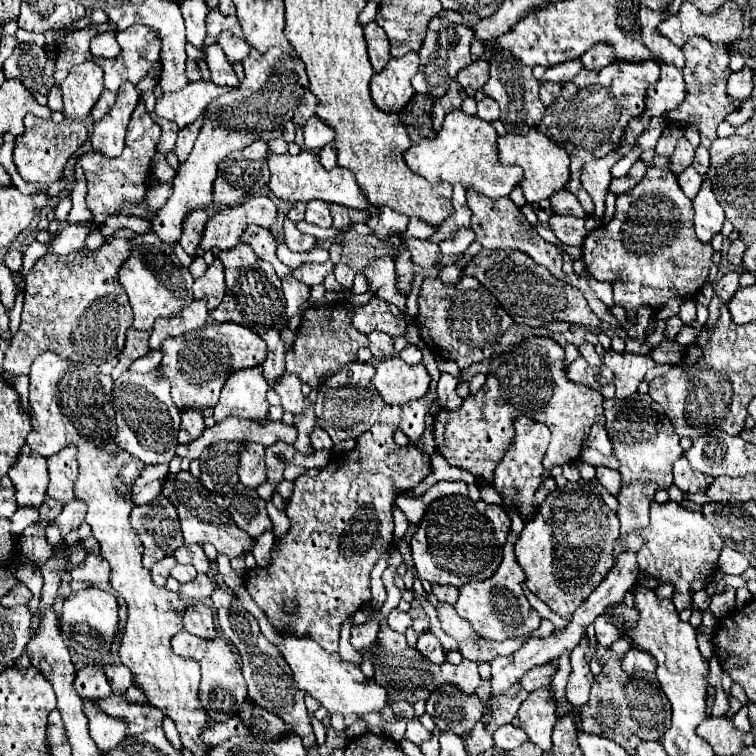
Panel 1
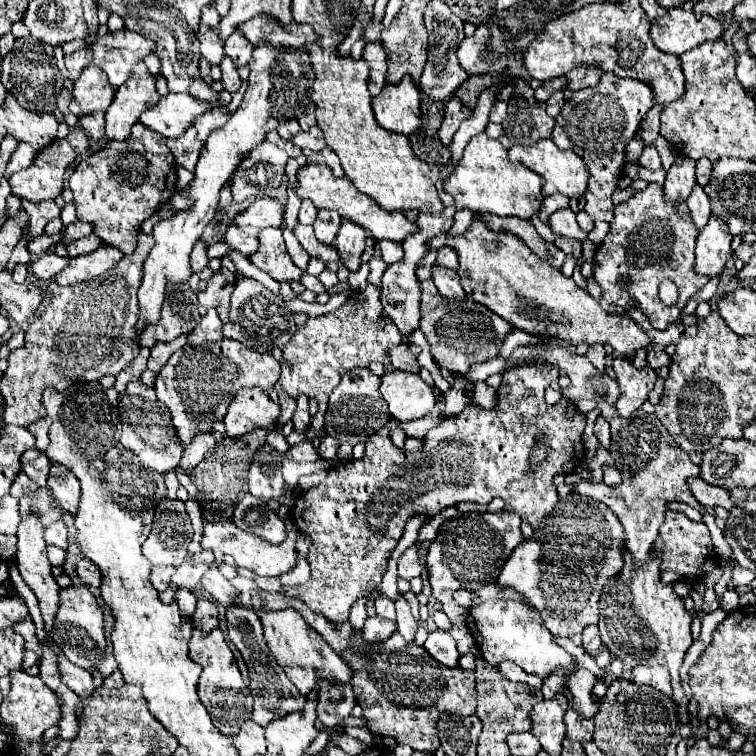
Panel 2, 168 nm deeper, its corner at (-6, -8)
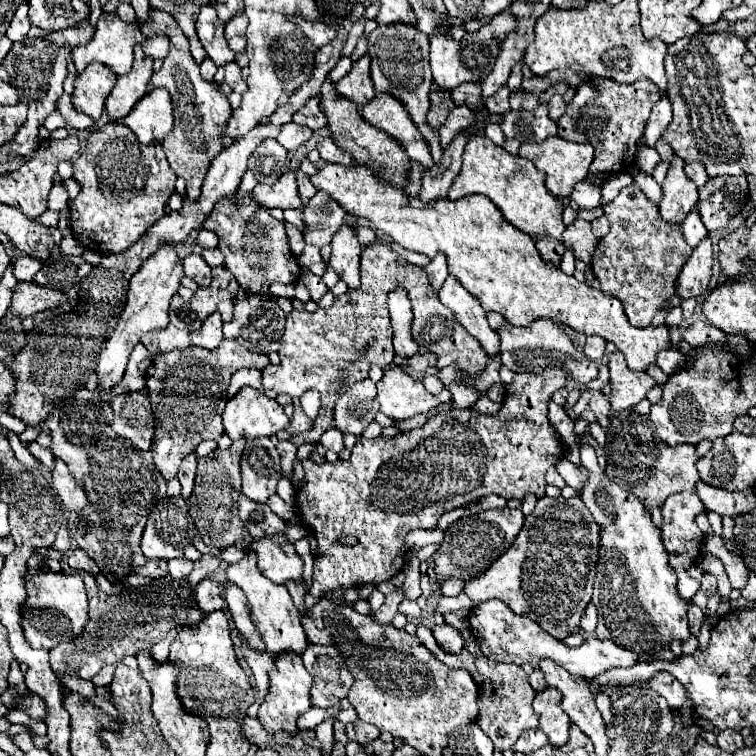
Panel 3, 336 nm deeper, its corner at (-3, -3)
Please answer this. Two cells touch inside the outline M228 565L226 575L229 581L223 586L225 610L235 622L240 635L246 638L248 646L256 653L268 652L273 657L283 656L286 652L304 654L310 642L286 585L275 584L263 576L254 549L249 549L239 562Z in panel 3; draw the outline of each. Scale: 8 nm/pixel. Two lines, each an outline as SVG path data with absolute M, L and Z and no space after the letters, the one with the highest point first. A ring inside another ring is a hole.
M249 549L239 562L228 565L226 574L228 583L238 586L249 599L251 621L258 628L258 633L261 633L266 651L273 657L283 656L286 652L304 654L310 642L303 631L302 617L297 612L296 606L293 605L293 599L289 595L286 585L275 584L263 576L258 568L254 549Z
M226 583L223 586L223 597L226 600L226 612L235 622L240 635L246 638L248 646L256 653L267 652L261 633L258 633L258 628L251 621L250 603L246 594L242 593L239 587L233 583Z

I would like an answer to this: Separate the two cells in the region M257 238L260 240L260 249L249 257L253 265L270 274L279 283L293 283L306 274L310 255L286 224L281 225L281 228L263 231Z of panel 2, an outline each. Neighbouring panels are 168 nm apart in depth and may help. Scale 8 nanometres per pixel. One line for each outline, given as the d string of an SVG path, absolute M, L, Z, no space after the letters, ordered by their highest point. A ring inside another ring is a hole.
M286 224L281 225L281 231L283 231L283 239L287 245L290 257L294 260L295 265L300 267L302 271L306 272L310 255L308 255L304 248L302 248L302 245L300 245L297 237L295 237L292 230L288 229Z
M281 228L263 231L257 238L260 240L260 249L249 257L253 265L270 274L279 283L282 281L293 283L306 274L290 257Z

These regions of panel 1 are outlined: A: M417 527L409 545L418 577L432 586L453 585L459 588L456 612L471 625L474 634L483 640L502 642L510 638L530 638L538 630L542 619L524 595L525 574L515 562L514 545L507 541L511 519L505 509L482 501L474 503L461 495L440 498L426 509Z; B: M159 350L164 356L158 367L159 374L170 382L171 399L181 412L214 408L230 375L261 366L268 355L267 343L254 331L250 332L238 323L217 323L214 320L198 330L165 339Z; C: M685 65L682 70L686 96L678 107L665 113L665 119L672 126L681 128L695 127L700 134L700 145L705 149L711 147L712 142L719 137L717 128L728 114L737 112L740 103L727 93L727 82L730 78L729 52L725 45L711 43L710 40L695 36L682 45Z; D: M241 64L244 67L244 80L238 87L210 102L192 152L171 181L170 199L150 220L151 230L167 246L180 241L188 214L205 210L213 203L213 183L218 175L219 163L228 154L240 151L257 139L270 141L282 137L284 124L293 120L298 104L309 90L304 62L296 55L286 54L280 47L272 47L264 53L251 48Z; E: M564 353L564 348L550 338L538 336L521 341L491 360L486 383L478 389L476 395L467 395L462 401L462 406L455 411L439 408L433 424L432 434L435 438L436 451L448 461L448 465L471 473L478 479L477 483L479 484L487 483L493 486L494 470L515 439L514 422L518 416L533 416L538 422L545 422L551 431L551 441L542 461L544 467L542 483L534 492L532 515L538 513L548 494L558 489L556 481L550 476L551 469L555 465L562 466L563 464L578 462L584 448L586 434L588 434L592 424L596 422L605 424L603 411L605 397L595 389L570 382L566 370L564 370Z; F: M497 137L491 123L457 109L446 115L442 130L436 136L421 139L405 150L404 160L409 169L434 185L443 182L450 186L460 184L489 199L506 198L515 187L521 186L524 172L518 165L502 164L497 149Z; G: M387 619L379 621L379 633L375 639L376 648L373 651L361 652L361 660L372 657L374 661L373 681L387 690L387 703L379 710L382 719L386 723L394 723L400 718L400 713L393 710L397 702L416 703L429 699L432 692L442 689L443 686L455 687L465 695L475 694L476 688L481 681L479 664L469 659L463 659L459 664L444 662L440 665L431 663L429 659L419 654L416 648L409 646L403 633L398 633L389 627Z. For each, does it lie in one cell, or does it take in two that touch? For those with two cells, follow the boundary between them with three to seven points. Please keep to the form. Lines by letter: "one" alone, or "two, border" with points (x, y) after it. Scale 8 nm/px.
A: two, border (506, 539), (502, 548), (501, 560), (495, 571), (484, 580), (471, 580), (458, 587)
B: one
C: one
D: one
E: one
F: one
G: one

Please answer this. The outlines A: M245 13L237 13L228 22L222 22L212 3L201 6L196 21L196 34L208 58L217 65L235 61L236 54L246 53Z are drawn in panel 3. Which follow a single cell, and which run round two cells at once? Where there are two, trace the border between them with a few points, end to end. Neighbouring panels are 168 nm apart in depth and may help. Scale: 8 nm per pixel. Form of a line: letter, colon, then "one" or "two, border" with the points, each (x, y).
A: two, border (224, 23), (223, 35), (227, 44), (236, 53)

